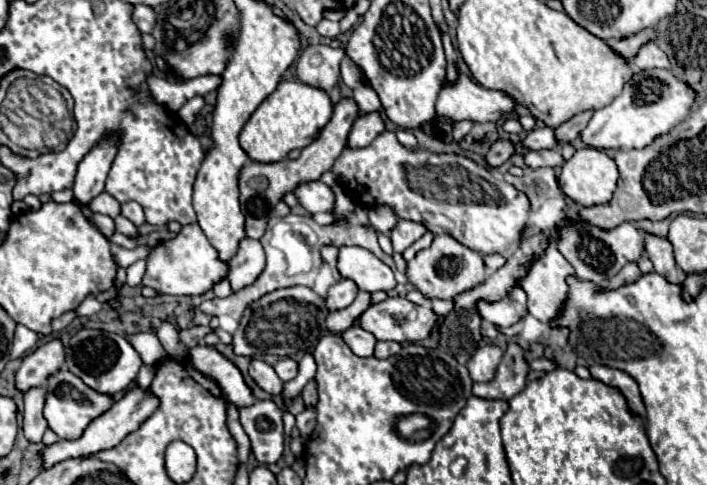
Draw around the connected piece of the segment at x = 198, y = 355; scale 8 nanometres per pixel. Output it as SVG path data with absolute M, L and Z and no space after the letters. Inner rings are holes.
M197 345L195 349L191 349L189 357L191 357L191 363L195 369L203 371L205 375L209 375L211 379L215 379L219 383L227 401L231 405L235 405L237 409L251 407L251 403L257 401L251 387L245 383L245 377L241 375L239 367L235 363L231 363L215 347Z

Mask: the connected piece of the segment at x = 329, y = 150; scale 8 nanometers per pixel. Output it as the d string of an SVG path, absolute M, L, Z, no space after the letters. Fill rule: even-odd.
M341 97L339 103L335 105L331 121L319 133L319 139L315 139L311 145L307 145L301 151L299 159L295 159L295 161L285 159L285 161L277 161L277 163L257 163L257 161L251 161L251 163L247 163L241 169L241 175L239 175L239 193L241 193L241 197L239 197L239 201L241 201L241 211L245 215L247 237L261 239L261 235L265 231L265 225L267 225L267 219L269 219L269 213L273 211L277 201L285 193L293 191L299 183L315 181L325 171L329 171L333 167L335 159L341 155L343 147L347 145L349 131L351 131L351 127L353 127L357 117L359 117L359 107L357 107L355 99L353 97Z

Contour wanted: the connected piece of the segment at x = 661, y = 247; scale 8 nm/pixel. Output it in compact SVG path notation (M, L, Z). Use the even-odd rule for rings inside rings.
M645 233L645 251L655 265L655 271L659 275L663 275L667 281L679 283L683 279L683 275L677 269L675 259L673 259L673 247L665 237Z

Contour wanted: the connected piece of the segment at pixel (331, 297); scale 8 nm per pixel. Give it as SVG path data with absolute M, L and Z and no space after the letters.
M341 279L337 281L335 285L329 287L329 293L325 297L325 303L327 303L327 309L329 311L337 311L337 309L345 309L347 305L353 303L355 295L357 295L357 285L349 279Z

